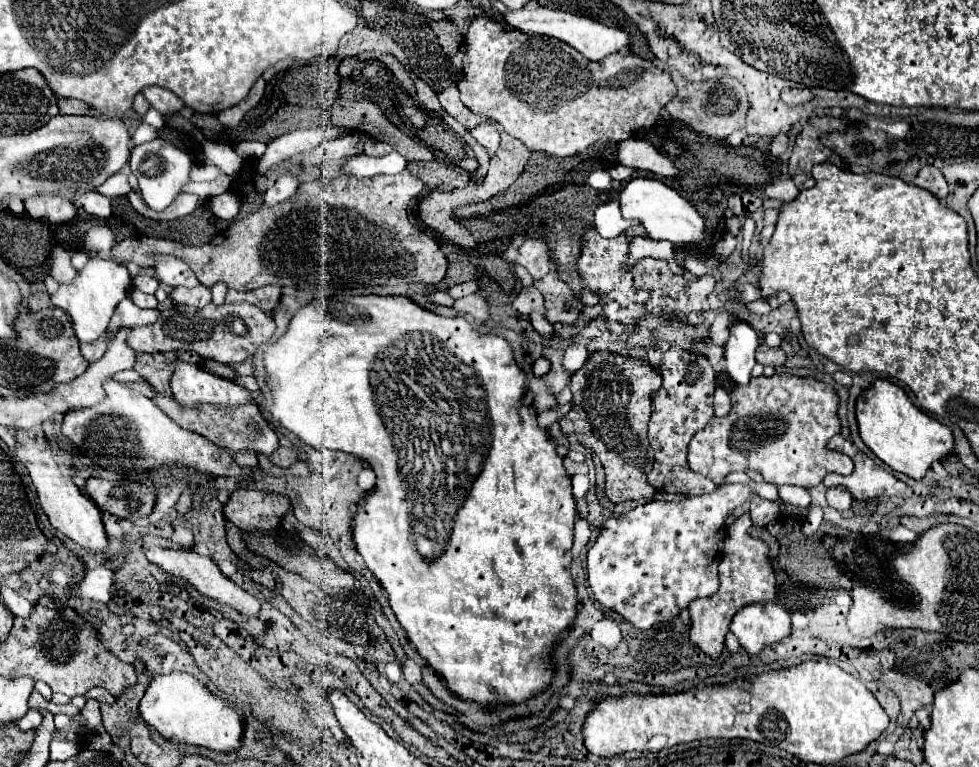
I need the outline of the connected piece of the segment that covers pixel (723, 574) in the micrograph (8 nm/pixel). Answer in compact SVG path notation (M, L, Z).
M744 514L732 526L728 526L728 536L724 540L726 556L720 564L720 592L712 598L694 600L690 610L690 644L702 650L712 660L718 660L724 650L724 640L730 630L730 622L734 614L744 608L746 604L766 604L772 602L776 596L776 576L770 560L770 548L764 540L752 536L750 530L752 522L750 516Z

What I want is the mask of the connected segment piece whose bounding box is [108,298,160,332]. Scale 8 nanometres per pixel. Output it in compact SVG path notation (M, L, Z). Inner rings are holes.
M124 298L112 320L110 320L110 326L108 326L108 332L114 332L116 328L124 328L124 326L144 326L144 324L152 324L156 322L160 316L160 310L142 310L138 308L130 298Z

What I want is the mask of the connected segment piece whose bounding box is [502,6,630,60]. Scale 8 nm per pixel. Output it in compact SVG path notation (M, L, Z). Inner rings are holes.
M522 8L522 10L506 10L502 12L502 18L508 26L524 32L524 34L542 34L542 36L550 36L556 38L560 42L570 44L572 48L576 48L584 58L588 60L602 60L604 56L618 52L622 48L628 48L630 44L630 34L620 30L620 28L610 28L604 26L592 18L586 16L578 16L566 10L552 10L552 8Z

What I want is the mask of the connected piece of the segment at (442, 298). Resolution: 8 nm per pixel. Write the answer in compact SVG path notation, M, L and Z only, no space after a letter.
M438 290L438 292L428 294L428 302L436 304L436 306L452 306L454 304L454 300L444 290Z

